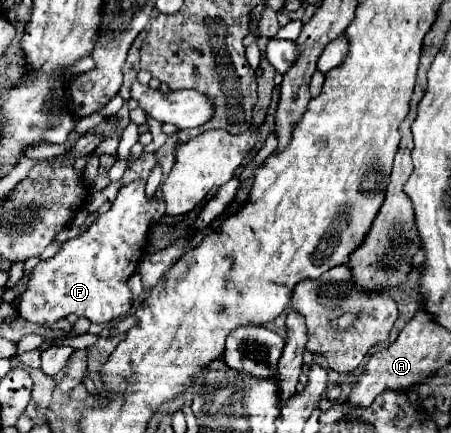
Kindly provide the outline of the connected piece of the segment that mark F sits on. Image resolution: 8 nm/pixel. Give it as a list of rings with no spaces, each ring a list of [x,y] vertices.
[[[132,182],[128,186],[122,186],[118,192],[118,198],[114,200],[112,208],[106,214],[100,214],[80,236],[64,242],[54,258],[50,258],[48,262],[38,262],[38,266],[30,274],[28,288],[22,294],[22,302],[20,302],[20,316],[24,320],[40,326],[52,326],[62,318],[76,314],[80,318],[88,318],[92,324],[106,324],[112,318],[118,318],[130,312],[134,294],[128,288],[128,278],[136,272],[144,256],[150,224],[158,208],[156,198],[152,200],[146,198],[144,186],[146,182]]]

